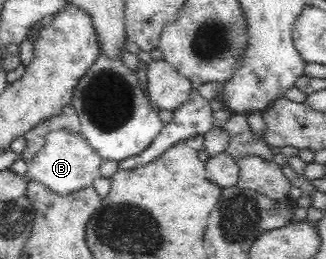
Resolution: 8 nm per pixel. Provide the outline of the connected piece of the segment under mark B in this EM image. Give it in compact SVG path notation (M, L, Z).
M53 130L47 134L44 146L27 163L26 180L42 183L46 189L59 195L92 187L95 178L100 177L101 158L97 151L85 141L81 134L65 130Z

